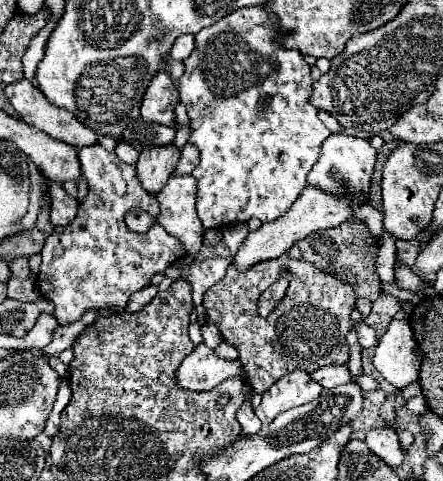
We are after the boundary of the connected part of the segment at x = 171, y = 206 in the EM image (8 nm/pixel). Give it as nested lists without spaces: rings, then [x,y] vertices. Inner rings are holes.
[[[171,176],[169,182],[163,186],[163,190],[157,194],[159,200],[159,216],[157,222],[175,238],[179,238],[179,242],[185,246],[187,254],[195,254],[201,250],[203,244],[203,226],[201,220],[195,212],[195,182],[191,176]]]

